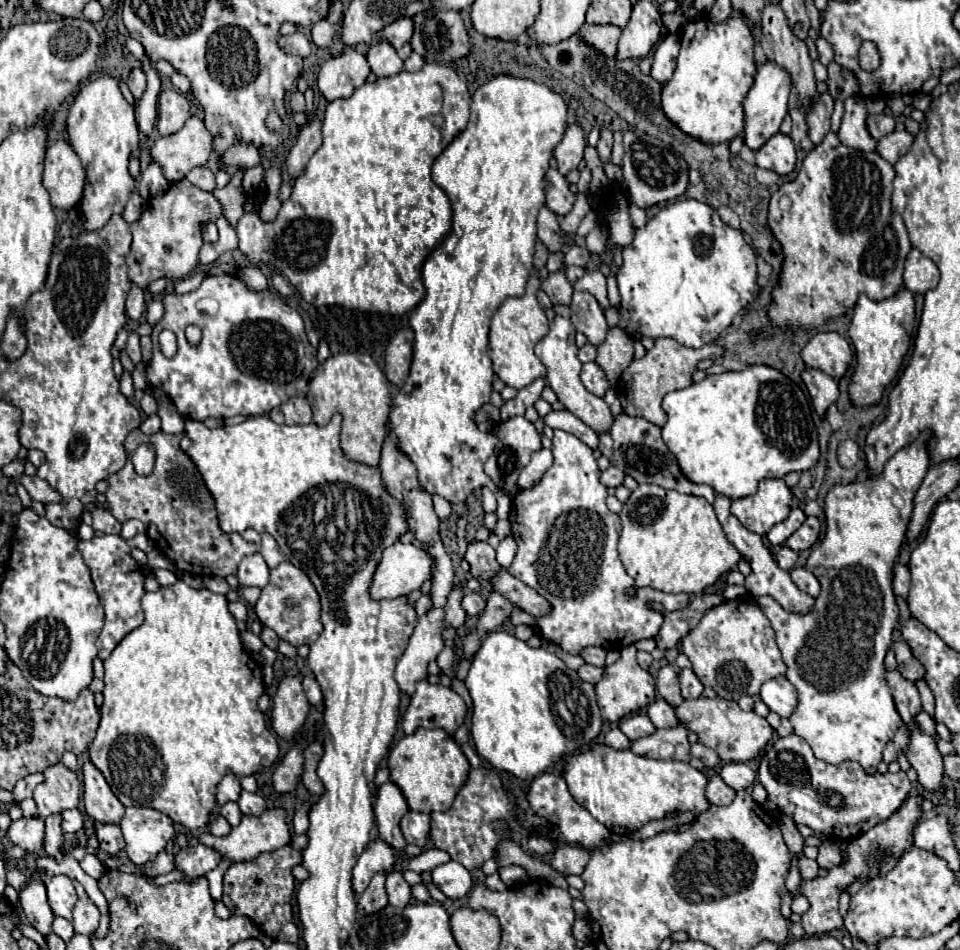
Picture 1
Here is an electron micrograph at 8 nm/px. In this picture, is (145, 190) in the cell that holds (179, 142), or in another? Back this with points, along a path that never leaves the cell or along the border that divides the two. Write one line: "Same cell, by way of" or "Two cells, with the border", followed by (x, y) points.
Two cells, with the border (152, 159), (154, 161), (158, 161), (158, 163), (161, 165), (161, 168), (163, 169), (163, 174), (167, 177), (167, 180), (170, 180), (172, 183)

